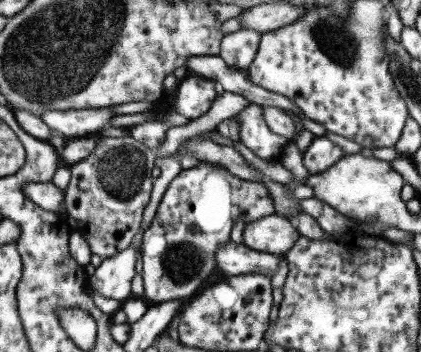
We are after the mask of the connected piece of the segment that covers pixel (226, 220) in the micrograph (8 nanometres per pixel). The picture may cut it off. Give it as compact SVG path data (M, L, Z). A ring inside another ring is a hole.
M199 161L194 168L180 169L167 185L149 227L143 231L141 248L142 300L149 305L175 299L190 299L204 286L211 285L211 276L219 276L215 249L229 241L229 232L237 219L244 223L263 216L275 215L274 201L261 181L246 181L233 176L219 164Z

